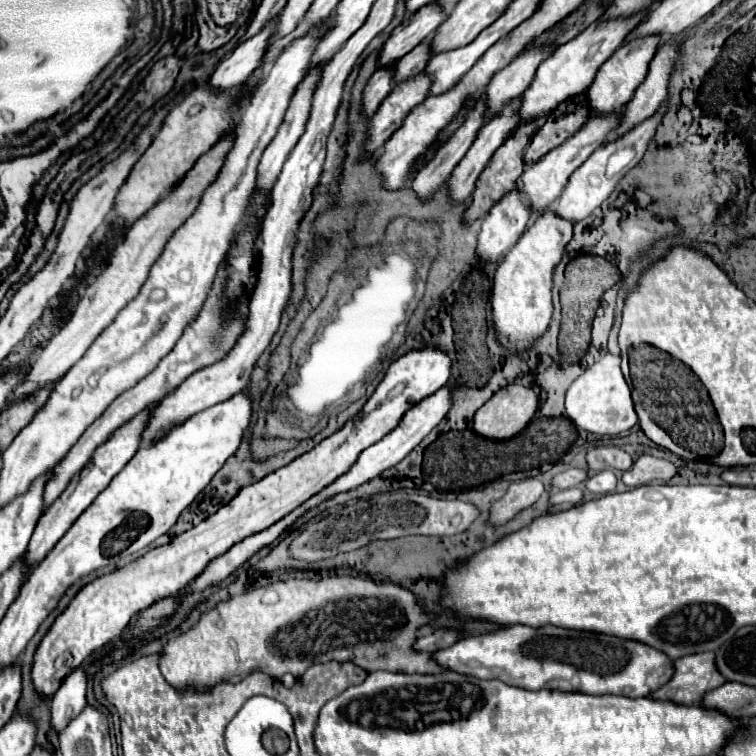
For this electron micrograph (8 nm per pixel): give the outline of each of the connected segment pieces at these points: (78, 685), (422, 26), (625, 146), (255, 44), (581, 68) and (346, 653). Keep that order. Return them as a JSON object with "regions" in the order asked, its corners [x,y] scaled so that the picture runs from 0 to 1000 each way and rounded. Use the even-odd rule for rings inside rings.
{"regions":[[[[111,885],[95,888],[77,917],[69,922],[69,962],[74,970],[85,967],[90,956],[106,946],[114,933],[114,890]]],[[[569,4],[553,12],[545,22],[537,22],[516,44],[516,49],[508,54],[505,65],[500,67],[500,91],[516,89],[529,75],[534,75],[534,70],[540,70],[553,57],[558,57],[571,44],[571,38],[577,38],[577,33],[587,28],[587,20],[593,20],[590,12],[582,12],[579,7]]],[[[876,139],[873,147],[868,152],[862,152],[862,157],[852,160],[852,165],[841,165],[841,171],[836,171],[836,176],[831,176],[831,181],[820,181],[815,187],[807,187],[804,192],[796,192],[791,194],[754,234],[746,255],[738,261],[735,271],[733,271],[733,282],[741,287],[741,290],[749,290],[754,295],[765,295],[770,290],[775,290],[788,274],[794,274],[804,261],[807,255],[812,253],[812,247],[817,245],[817,239],[836,224],[844,218],[844,213],[849,210],[854,194],[857,194],[857,187],[865,181],[865,173],[868,173],[868,165],[873,163],[876,152],[881,149],[881,142]]],[[[362,33],[347,38],[339,49],[323,54],[323,60],[315,60],[307,67],[307,73],[302,73],[296,81],[291,81],[291,86],[278,99],[278,107],[275,107],[278,118],[302,120],[302,118],[323,112],[323,107],[331,104],[339,86],[344,86],[349,65],[357,60],[354,49],[360,46],[360,38],[362,38]]],[[[849,15],[831,25],[810,25],[810,28],[796,28],[796,30],[788,28],[772,44],[767,44],[767,49],[751,54],[751,60],[738,62],[725,78],[720,78],[706,99],[706,107],[690,123],[688,144],[683,147],[685,165],[706,160],[714,168],[722,160],[725,149],[730,149],[738,139],[743,139],[754,128],[772,123],[783,112],[791,89],[823,60],[831,41],[836,41],[844,33],[844,28],[849,28],[854,22],[854,17],[857,15]]],[[[434,761],[421,769],[365,769],[333,784],[288,798],[280,808],[270,811],[254,832],[225,845],[212,866],[212,888],[235,914],[246,914],[251,909],[259,917],[270,917],[296,901],[315,903],[333,888],[347,888],[362,898],[376,890],[399,896],[410,880],[434,874],[463,874],[487,890],[500,885],[519,890],[582,890],[587,885],[574,877],[571,864],[553,864],[545,858],[550,832],[556,832],[563,821],[563,811],[550,798],[550,787],[521,771],[495,771],[489,766],[460,761]]]]}

